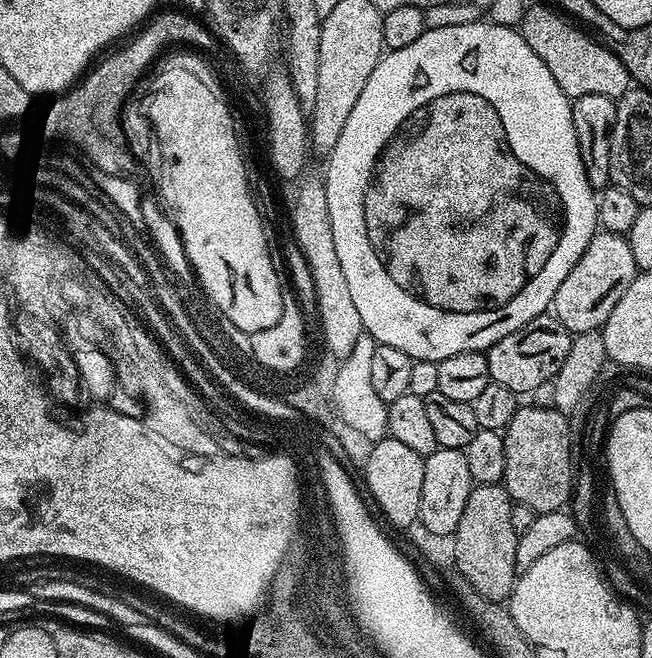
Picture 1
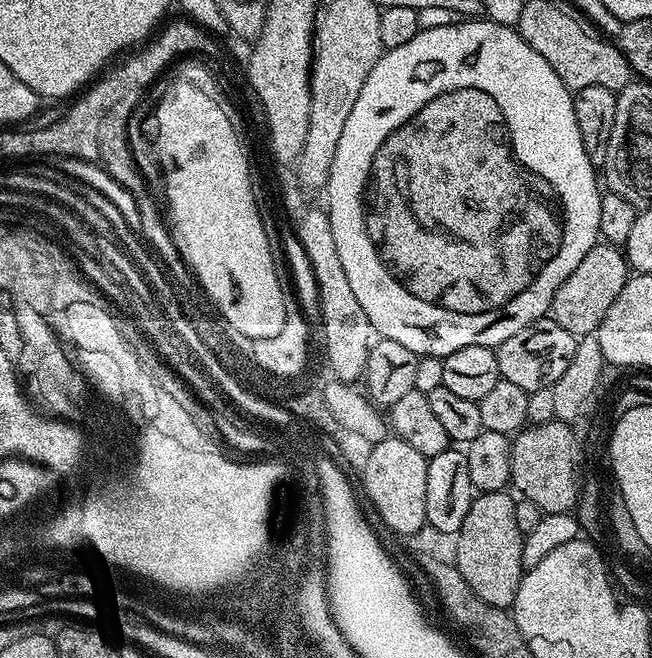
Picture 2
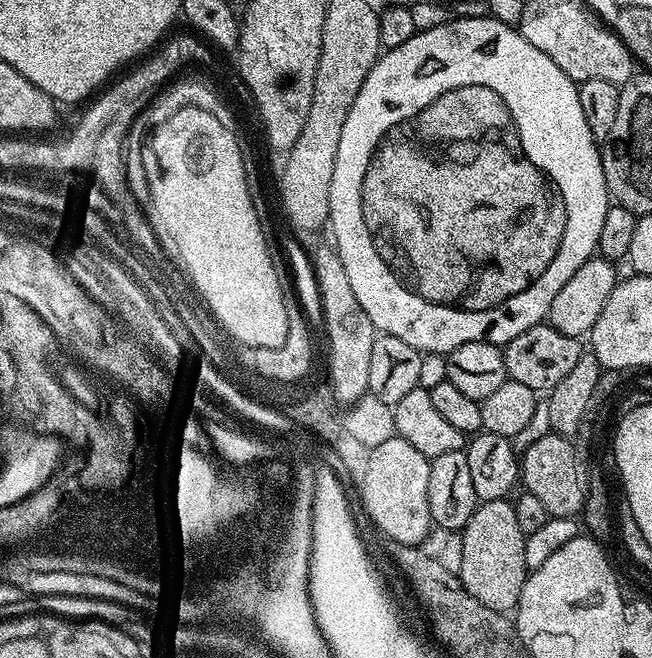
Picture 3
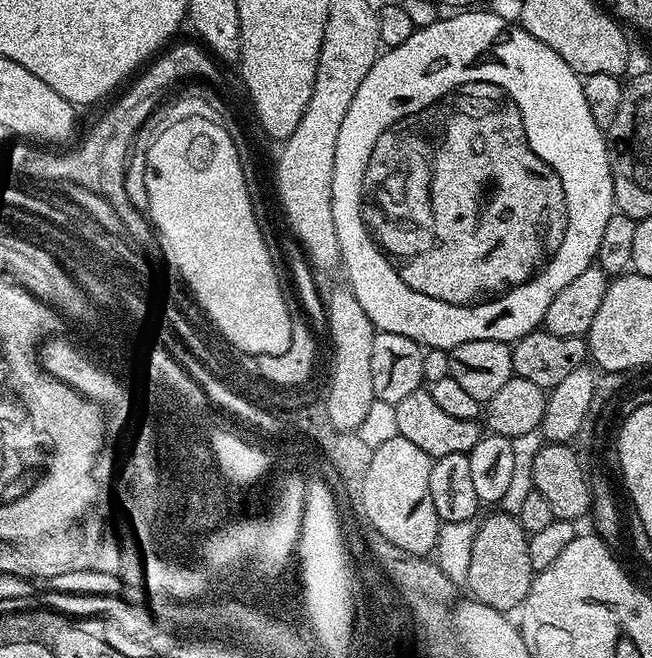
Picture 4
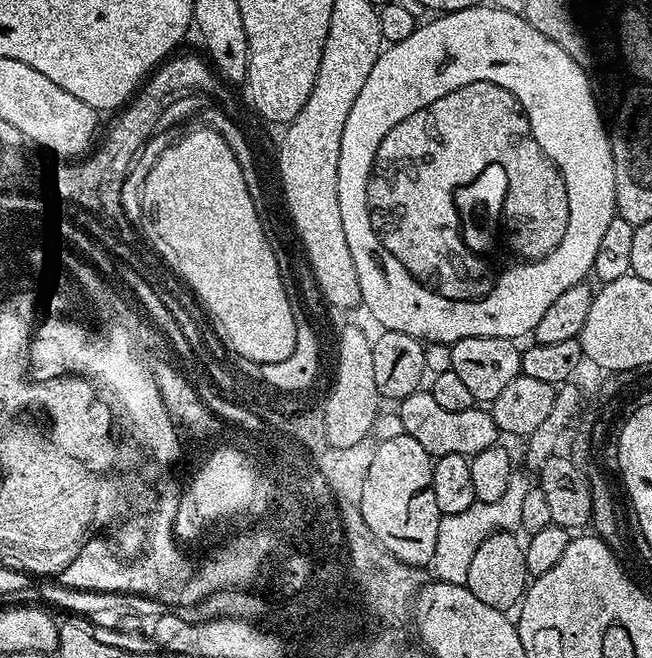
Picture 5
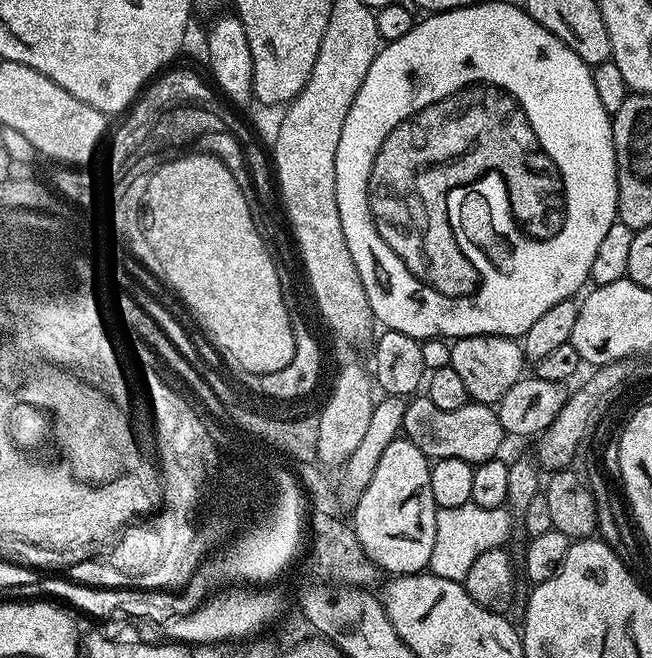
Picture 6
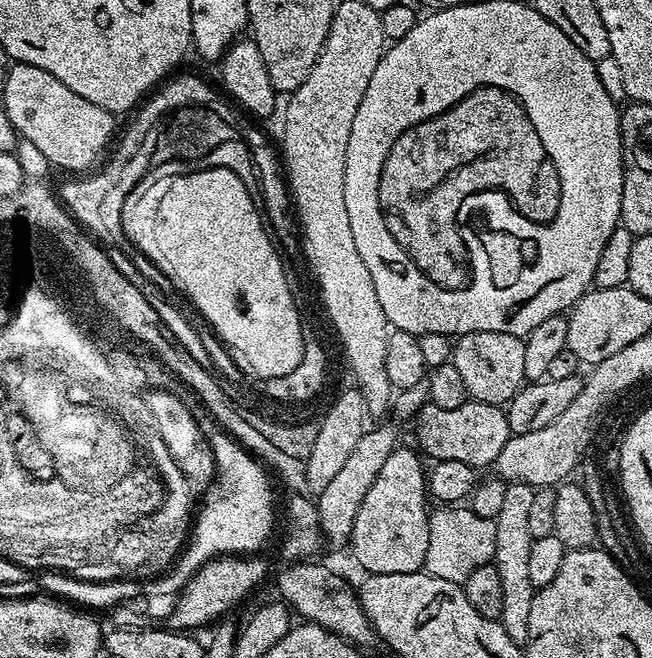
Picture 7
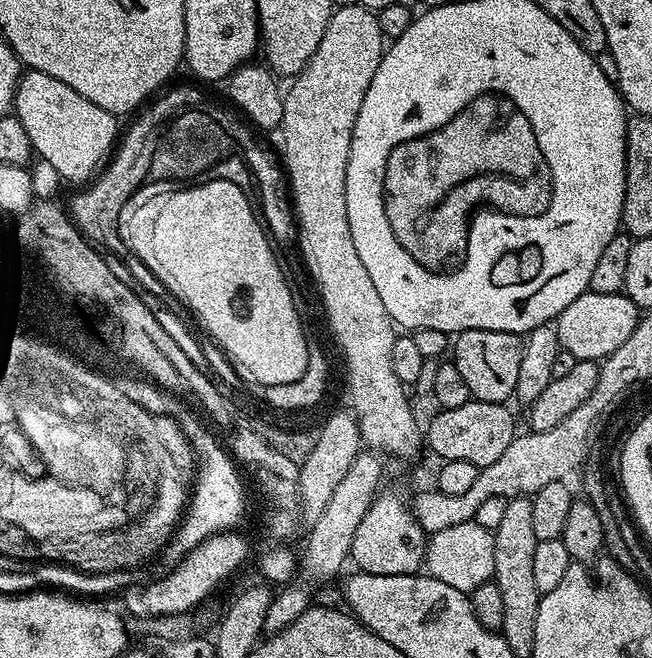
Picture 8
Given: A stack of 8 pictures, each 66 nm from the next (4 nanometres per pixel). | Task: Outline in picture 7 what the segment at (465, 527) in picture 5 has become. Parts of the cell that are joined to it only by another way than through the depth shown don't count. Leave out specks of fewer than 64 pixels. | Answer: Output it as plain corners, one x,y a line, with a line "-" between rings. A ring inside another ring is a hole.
444,506
441,512
433,511
428,517
430,543
426,546
423,571
434,578
463,585
474,570
487,565
496,555
496,521
478,518
471,507

